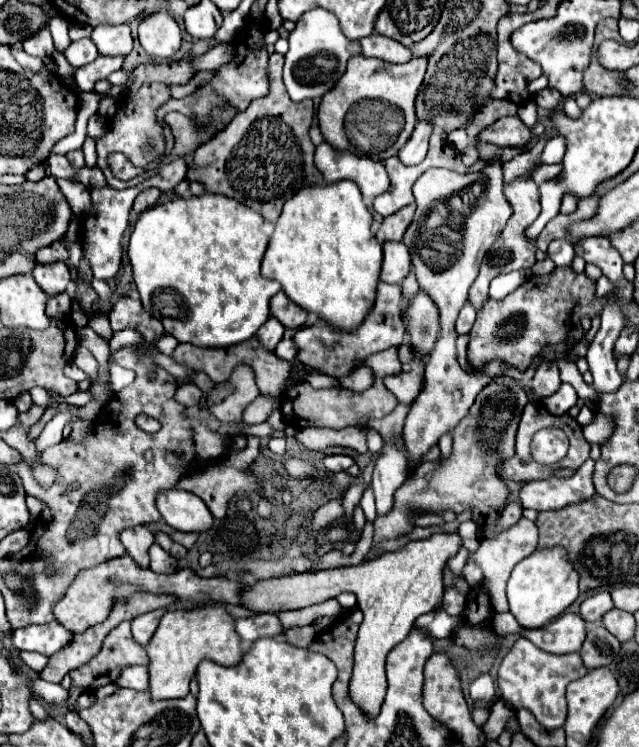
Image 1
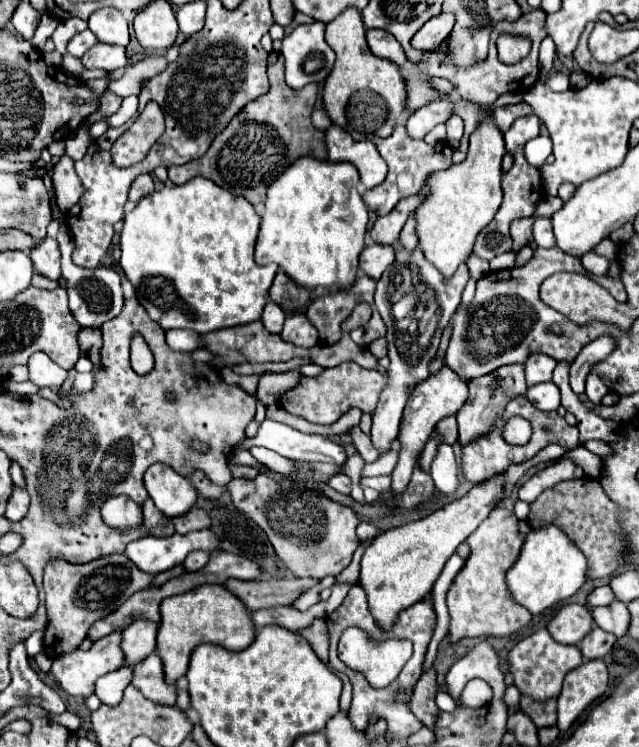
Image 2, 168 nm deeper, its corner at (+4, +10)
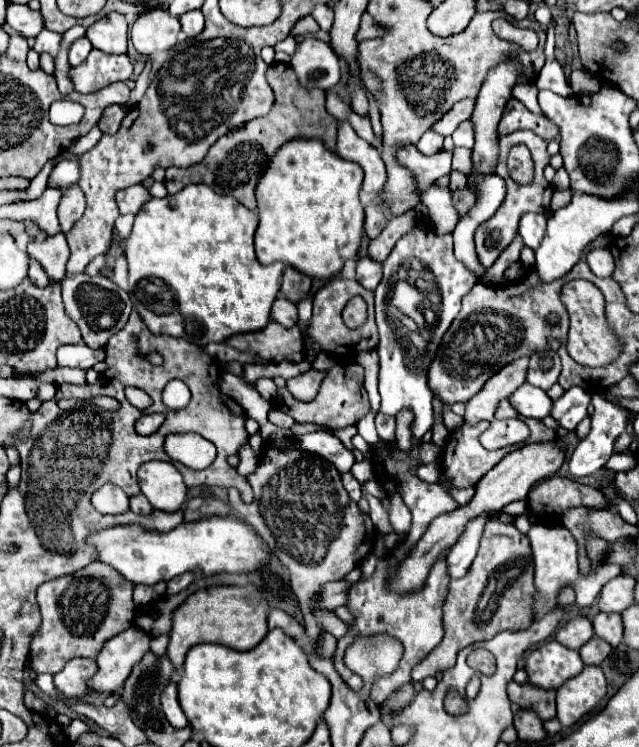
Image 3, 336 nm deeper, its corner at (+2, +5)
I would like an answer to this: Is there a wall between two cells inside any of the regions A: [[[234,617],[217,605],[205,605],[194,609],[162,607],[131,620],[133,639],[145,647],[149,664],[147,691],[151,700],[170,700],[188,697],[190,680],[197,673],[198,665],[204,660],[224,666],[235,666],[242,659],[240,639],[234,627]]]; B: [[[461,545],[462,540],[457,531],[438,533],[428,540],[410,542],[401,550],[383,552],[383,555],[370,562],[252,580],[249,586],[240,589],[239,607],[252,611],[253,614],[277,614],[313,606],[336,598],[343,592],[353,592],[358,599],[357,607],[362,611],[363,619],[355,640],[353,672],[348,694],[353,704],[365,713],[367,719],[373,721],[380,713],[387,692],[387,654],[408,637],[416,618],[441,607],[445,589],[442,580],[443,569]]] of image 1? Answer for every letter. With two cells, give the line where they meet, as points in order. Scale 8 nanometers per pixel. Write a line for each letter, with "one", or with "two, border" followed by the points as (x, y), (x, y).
A: two, border (170, 608), (159, 619), (157, 627), (147, 642), (146, 647)
B: one

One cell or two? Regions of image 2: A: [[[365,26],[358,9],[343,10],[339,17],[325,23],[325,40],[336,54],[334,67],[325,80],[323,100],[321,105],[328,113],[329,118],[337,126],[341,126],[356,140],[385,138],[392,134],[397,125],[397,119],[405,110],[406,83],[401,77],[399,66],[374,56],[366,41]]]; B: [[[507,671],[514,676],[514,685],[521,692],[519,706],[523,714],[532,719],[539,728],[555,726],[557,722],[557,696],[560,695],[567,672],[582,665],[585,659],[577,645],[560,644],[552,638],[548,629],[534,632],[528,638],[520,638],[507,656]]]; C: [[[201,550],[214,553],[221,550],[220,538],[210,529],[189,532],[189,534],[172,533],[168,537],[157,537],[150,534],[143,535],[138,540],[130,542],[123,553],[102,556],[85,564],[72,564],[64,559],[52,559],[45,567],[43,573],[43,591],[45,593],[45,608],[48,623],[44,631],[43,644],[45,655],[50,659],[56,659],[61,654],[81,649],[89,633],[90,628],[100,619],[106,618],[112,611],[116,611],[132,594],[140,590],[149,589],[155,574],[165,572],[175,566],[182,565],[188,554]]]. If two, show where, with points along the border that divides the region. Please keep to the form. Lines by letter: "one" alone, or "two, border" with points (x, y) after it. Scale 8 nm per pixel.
A: one
B: two, border (521, 695), (525, 694), (538, 701), (551, 698), (556, 699)
C: two, border (122, 553), (144, 572), (154, 575)

